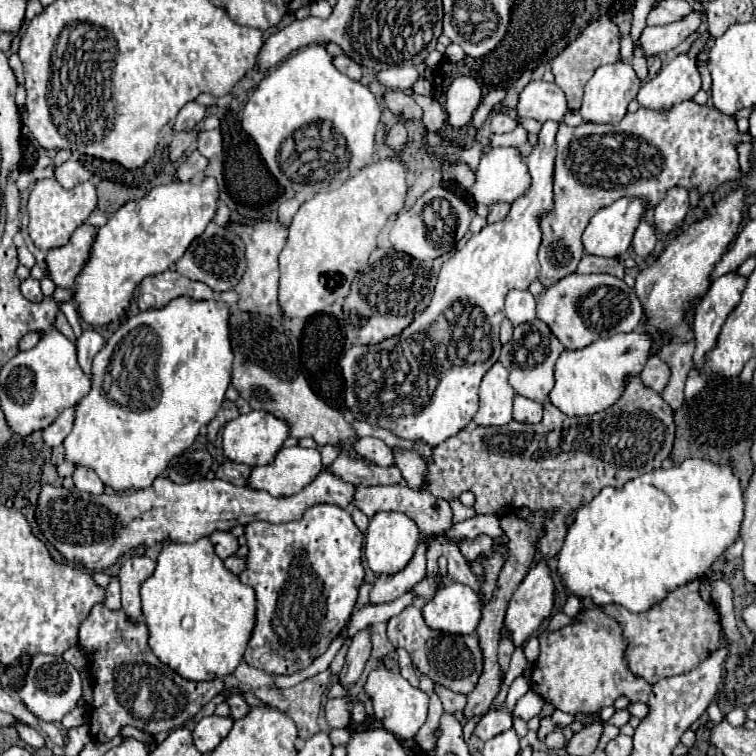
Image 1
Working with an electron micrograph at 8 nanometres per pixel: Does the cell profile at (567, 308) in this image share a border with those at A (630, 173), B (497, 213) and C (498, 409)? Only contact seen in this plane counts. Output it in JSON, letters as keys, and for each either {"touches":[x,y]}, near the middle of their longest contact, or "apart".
{"A":{"touches":[560,278]},"B":"apart","C":"apart"}

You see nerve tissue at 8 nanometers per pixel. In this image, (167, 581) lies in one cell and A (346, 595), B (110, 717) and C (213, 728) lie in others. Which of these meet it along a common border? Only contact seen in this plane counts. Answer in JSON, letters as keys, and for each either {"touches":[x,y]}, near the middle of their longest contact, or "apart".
{"A":{"touches":[255,612]},"B":{"touches":[167,664]},"C":"apart"}

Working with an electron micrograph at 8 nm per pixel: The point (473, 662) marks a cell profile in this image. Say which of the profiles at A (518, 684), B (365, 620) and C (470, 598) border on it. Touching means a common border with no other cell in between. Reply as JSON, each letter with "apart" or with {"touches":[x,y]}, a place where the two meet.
{"A":"apart","B":{"touches":[401,610]},"C":{"touches":[440,631]}}

